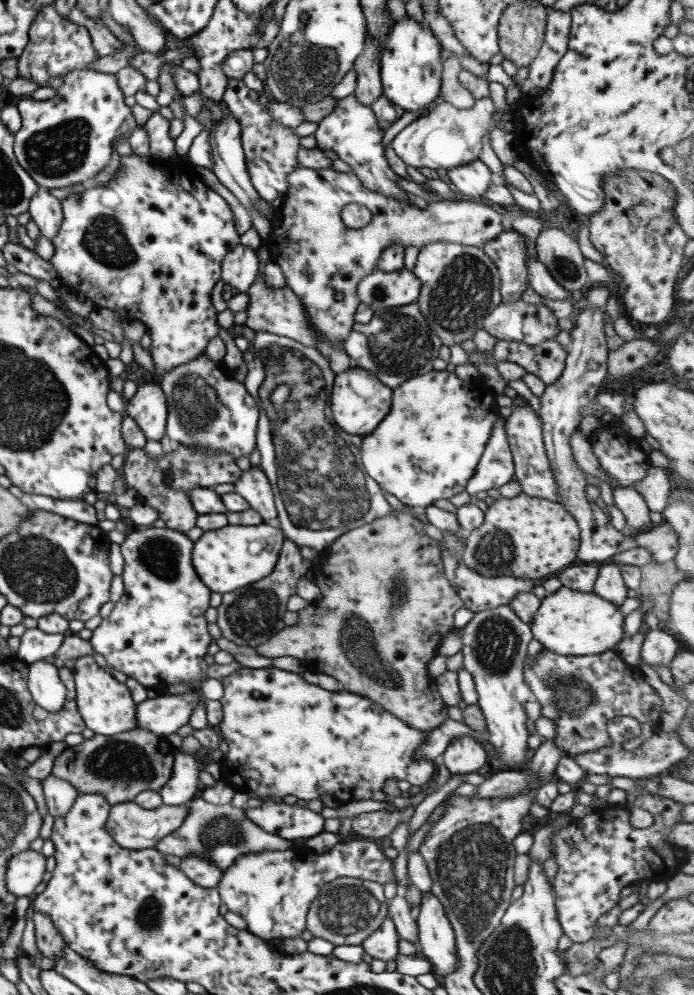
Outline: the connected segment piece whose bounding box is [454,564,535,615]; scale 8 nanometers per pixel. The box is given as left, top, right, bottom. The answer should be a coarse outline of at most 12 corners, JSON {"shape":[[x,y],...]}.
{"shape":[[464,564],[457,594],[472,613],[498,608],[532,591],[533,580],[484,576]]}

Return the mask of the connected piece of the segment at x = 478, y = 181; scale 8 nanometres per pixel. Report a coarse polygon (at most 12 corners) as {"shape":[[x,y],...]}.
{"shape":[[480,160],[448,171],[468,199],[479,199],[496,183]]}

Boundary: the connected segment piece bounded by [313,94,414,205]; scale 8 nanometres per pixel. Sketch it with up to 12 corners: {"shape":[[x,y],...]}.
{"shape":[[354,94],[313,132],[363,188],[414,205],[388,165],[385,130]]}

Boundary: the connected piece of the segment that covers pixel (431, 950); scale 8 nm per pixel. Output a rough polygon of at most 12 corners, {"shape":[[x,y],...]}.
{"shape":[[422,892],[420,956],[433,974],[458,970],[456,935],[442,904]]}

